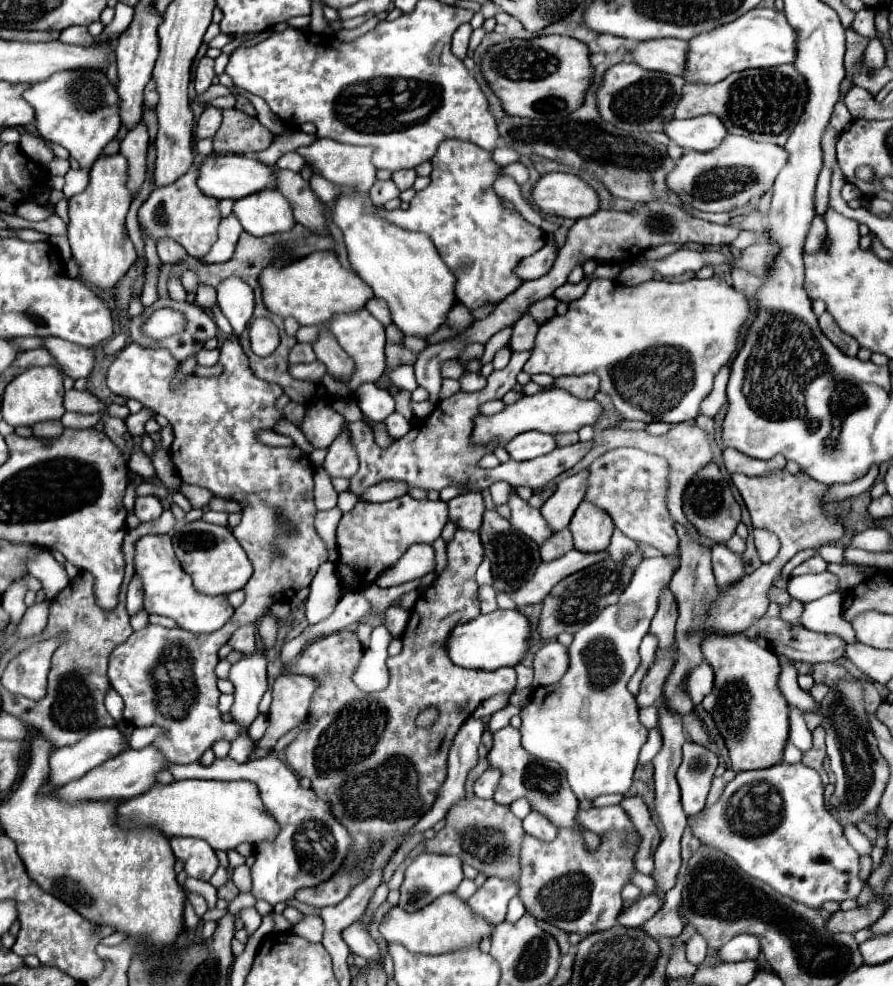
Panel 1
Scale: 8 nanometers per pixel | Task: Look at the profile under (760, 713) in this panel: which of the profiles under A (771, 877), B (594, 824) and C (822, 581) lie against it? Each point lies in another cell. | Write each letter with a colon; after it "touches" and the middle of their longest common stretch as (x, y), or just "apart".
A: touches (762, 767)
B: apart
C: apart

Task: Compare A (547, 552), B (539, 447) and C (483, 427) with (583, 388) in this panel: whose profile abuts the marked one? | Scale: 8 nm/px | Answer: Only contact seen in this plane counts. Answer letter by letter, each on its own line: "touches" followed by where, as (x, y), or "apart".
A: apart
B: apart
C: touches (572, 393)

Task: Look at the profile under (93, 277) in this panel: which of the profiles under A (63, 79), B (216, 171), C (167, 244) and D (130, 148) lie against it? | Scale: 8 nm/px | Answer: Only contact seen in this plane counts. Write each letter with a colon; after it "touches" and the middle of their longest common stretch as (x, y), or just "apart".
A: touches (88, 179)
B: apart
C: apart
D: touches (126, 174)

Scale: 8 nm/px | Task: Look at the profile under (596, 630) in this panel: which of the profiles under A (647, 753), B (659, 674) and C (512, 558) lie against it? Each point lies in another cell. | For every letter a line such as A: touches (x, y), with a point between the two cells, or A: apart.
A: touches (641, 747)
B: touches (636, 702)
C: apart

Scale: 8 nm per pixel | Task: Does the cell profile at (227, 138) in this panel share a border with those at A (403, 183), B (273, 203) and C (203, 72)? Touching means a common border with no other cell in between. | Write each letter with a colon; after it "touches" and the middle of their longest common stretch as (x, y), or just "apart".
A: apart
B: apart
C: apart

